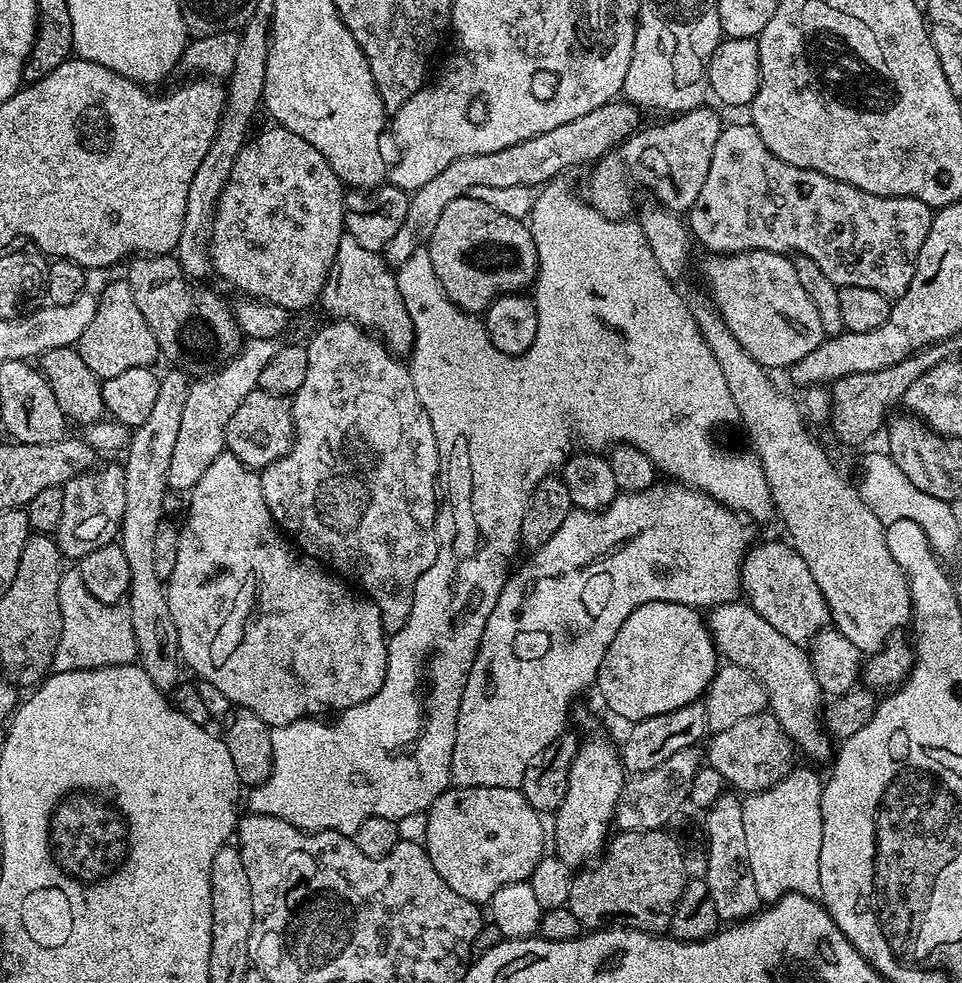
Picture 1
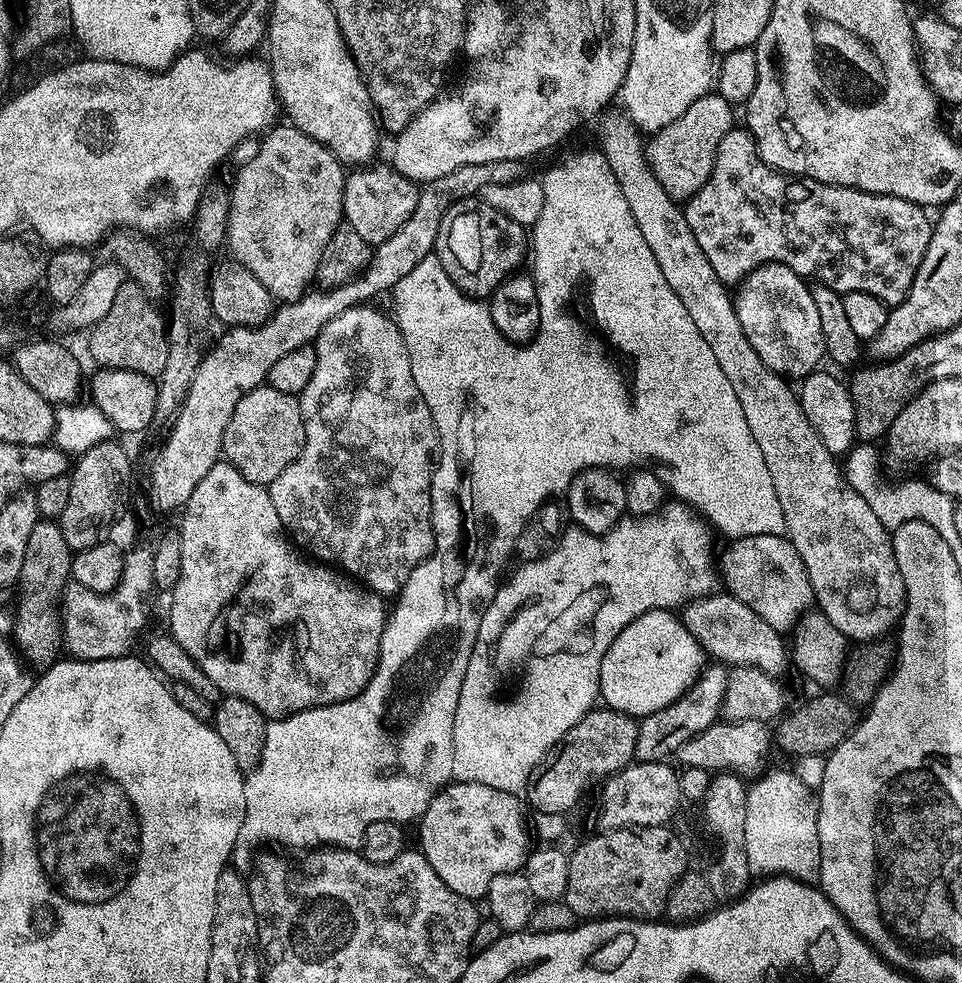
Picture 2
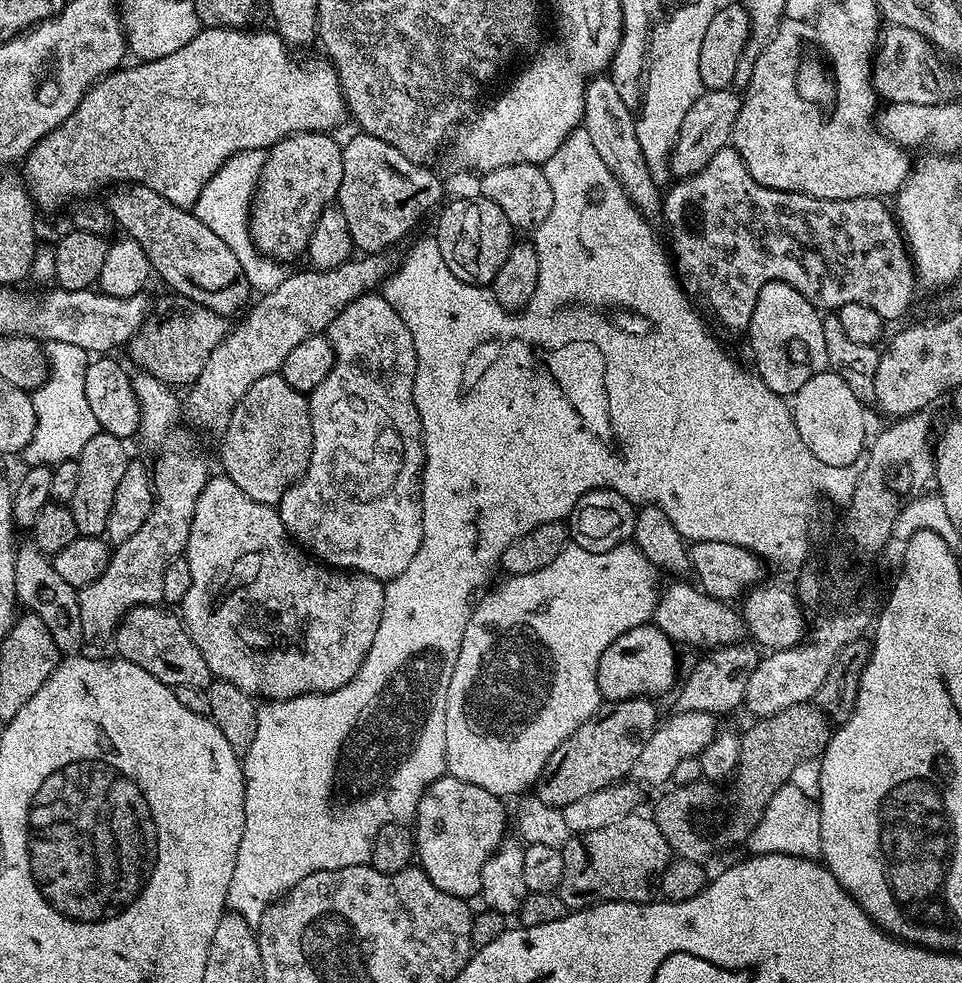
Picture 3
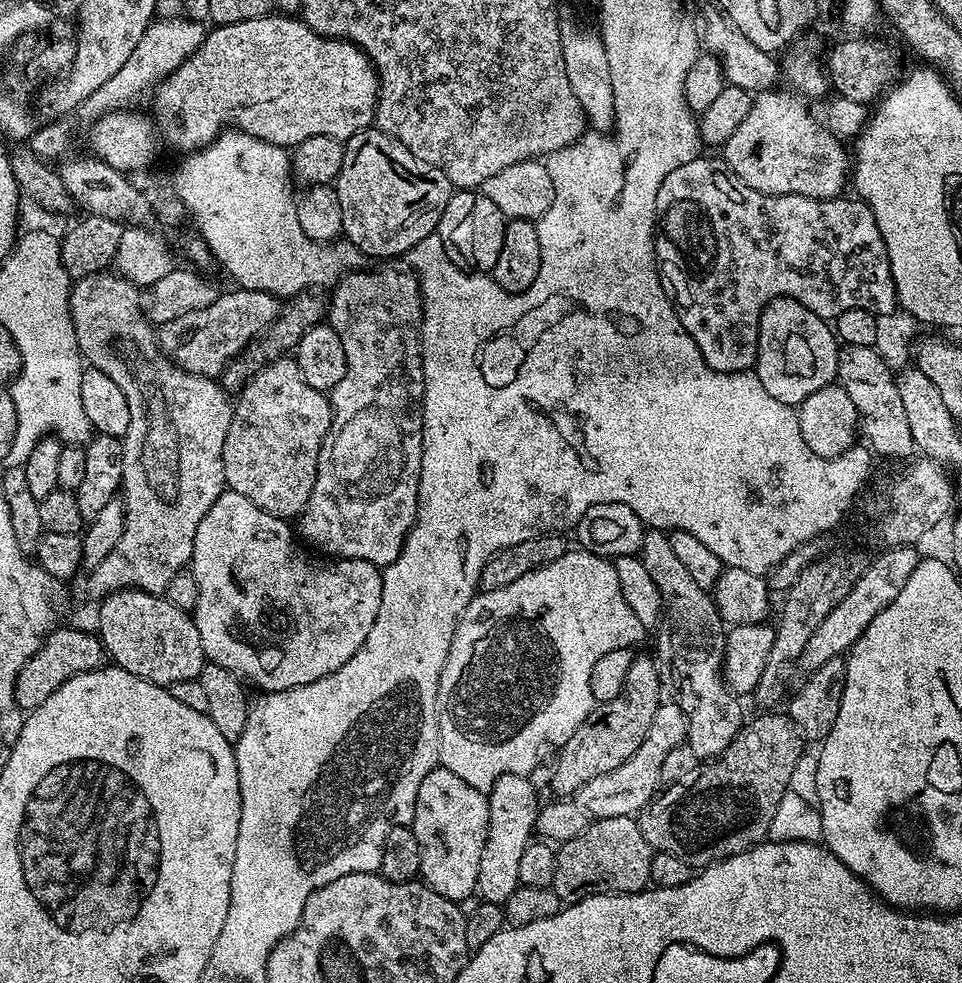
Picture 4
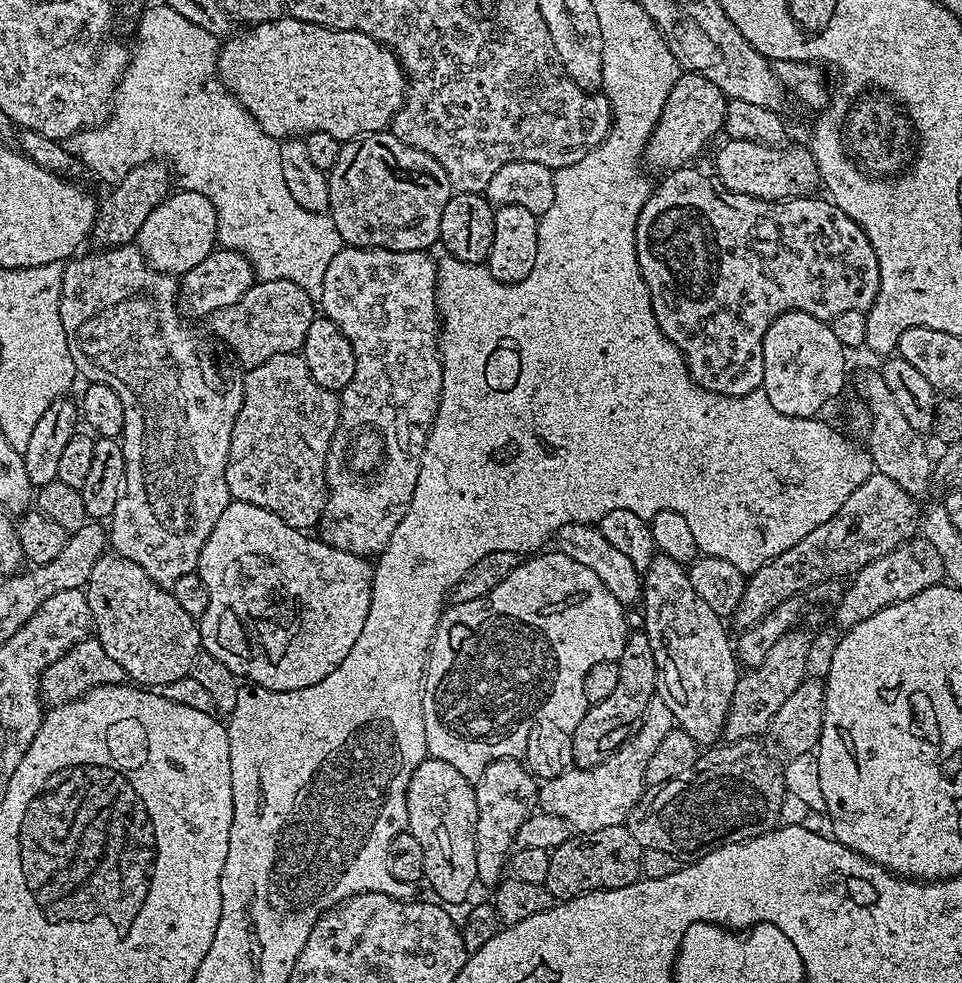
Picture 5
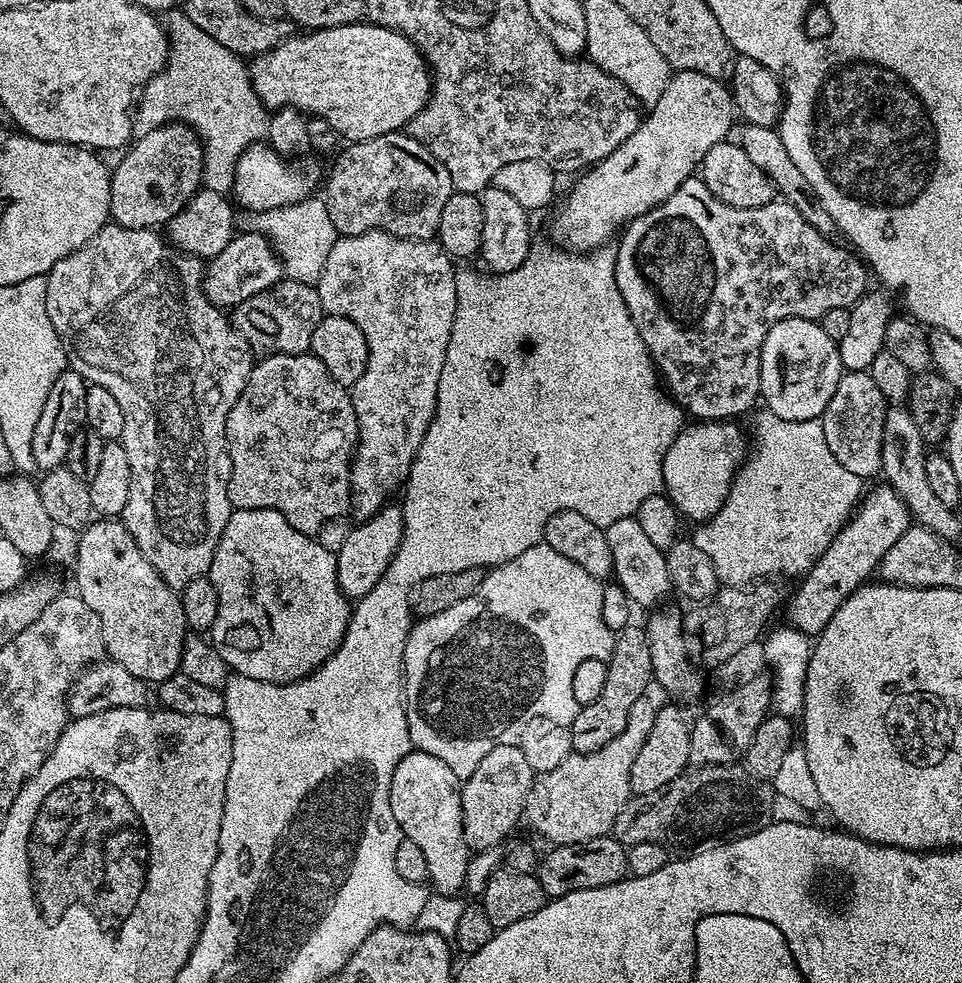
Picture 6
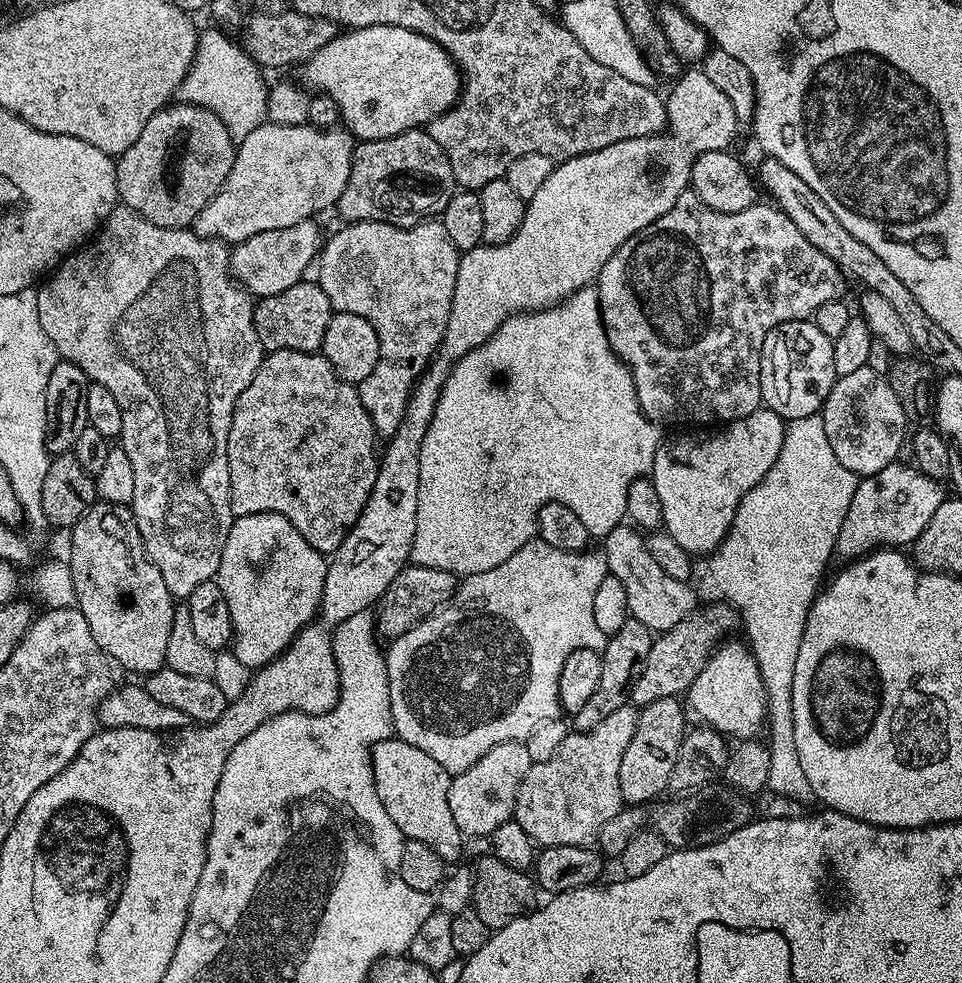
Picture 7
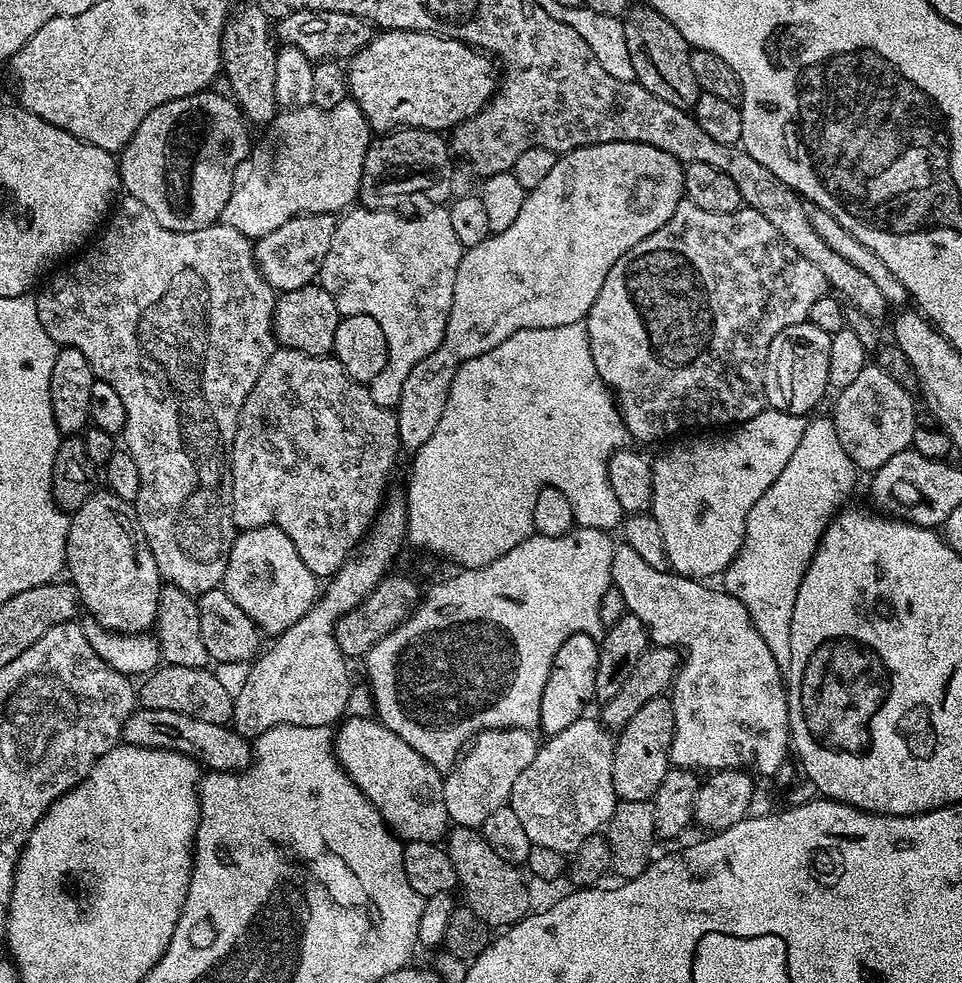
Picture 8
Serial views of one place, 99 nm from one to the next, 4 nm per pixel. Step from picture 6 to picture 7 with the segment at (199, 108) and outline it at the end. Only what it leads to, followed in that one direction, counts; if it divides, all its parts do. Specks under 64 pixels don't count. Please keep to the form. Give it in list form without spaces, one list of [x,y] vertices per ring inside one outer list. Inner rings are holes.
[[[211,27],[206,31],[203,29],[197,37],[195,58],[192,60],[192,66],[186,74],[186,78],[177,88],[177,97],[181,103],[201,105],[203,108],[210,109],[212,113],[218,114],[218,118],[221,118],[227,130],[230,131],[233,140],[239,142],[244,140],[252,130],[256,130],[258,126],[267,121],[266,102],[269,87],[261,76],[263,73],[259,65],[249,58],[243,47],[237,43],[235,45],[223,29]]]

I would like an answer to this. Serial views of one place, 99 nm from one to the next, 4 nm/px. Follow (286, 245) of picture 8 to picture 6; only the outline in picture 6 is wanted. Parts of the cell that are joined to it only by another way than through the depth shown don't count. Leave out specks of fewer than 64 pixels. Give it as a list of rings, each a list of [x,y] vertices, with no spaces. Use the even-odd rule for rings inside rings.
[[[253,230],[242,232],[233,235],[226,250],[211,257],[204,270],[206,298],[210,298],[210,302],[221,310],[231,310],[236,305],[246,302],[246,298],[254,298],[254,294],[262,294],[262,290],[274,286],[285,275],[281,256],[267,236]]]

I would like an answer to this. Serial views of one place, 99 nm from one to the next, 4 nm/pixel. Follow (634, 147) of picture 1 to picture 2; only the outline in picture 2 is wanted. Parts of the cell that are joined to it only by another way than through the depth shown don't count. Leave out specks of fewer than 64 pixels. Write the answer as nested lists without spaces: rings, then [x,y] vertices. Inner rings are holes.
[[[709,94],[698,98],[670,126],[651,133],[646,144],[648,160],[656,171],[658,182],[677,202],[687,201],[710,178],[710,170],[714,166],[714,158],[718,150],[718,142],[726,138],[726,134],[734,127],[732,120],[733,105],[719,94]]]

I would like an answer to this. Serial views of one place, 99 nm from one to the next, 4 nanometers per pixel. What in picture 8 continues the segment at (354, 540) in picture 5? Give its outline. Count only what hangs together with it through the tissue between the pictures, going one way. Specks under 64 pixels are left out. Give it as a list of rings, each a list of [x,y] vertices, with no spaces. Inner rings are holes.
[[[432,206],[421,216],[399,216],[401,213],[387,208],[353,207],[337,219],[334,239],[330,241],[330,251],[320,267],[318,283],[334,298],[341,316],[366,314],[382,326],[386,334],[388,361],[382,366],[382,374],[374,378],[366,387],[370,398],[378,406],[395,409],[402,398],[402,386],[410,370],[440,348],[446,334],[446,322],[450,318],[450,302],[454,302],[454,278],[458,274],[458,262],[465,254],[465,248],[454,234],[447,207]]]

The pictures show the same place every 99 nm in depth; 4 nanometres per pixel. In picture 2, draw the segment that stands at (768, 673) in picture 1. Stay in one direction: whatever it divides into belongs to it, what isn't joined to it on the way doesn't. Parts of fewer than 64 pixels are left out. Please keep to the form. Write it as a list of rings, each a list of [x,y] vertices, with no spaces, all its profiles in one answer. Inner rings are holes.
[[[709,594],[683,605],[680,617],[686,630],[694,634],[701,648],[713,661],[725,666],[761,668],[764,672],[780,674],[784,660],[786,664],[785,637],[775,632],[758,614],[754,614],[750,606],[738,602],[738,598],[727,594],[716,595]]]

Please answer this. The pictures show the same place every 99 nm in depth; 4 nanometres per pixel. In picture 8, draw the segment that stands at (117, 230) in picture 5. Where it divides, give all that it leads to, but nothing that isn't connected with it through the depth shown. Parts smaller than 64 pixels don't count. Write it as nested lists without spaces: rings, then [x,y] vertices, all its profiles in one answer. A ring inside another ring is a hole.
[[[205,90],[195,92],[186,98],[178,98],[150,110],[138,126],[134,138],[119,153],[120,182],[127,195],[138,198],[166,230],[193,232],[220,220],[222,210],[226,210],[226,202],[230,202],[232,187],[235,186],[240,163],[250,156],[248,144],[249,125],[246,123],[240,105],[231,95],[223,96],[220,92]]]

